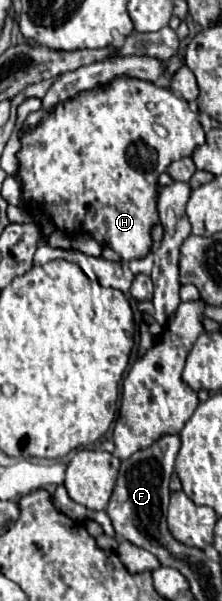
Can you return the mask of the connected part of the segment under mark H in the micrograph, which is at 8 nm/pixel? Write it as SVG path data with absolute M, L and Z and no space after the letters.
M117 76L105 86L79 92L71 100L59 102L37 126L23 132L17 152L17 180L21 182L25 210L33 214L29 206L37 206L39 212L43 210L53 220L57 230L69 236L89 234L99 244L115 250L123 262L145 258L151 248L151 228L159 224L157 178L171 162L191 156L203 140L205 134L199 124L199 114L183 98L153 82Z

